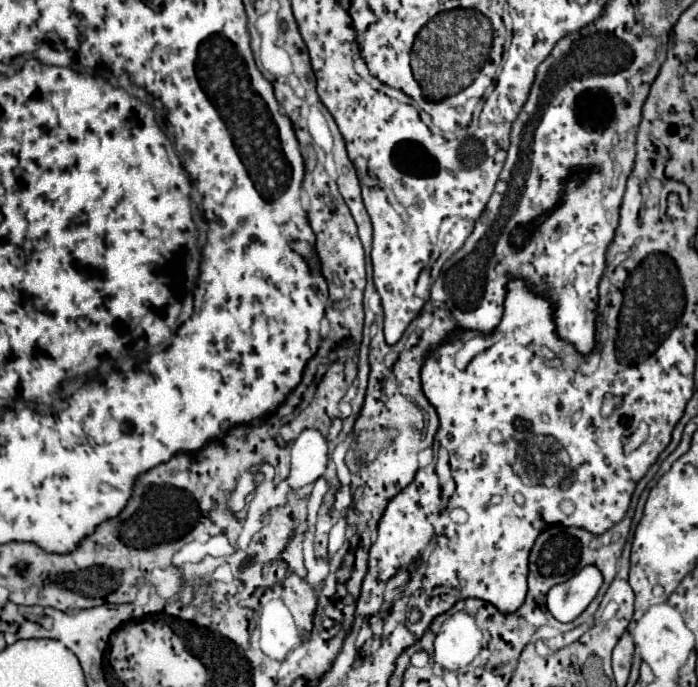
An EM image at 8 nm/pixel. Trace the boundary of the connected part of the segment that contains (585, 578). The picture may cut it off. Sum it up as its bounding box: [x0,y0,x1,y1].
[548,566,602,622]

